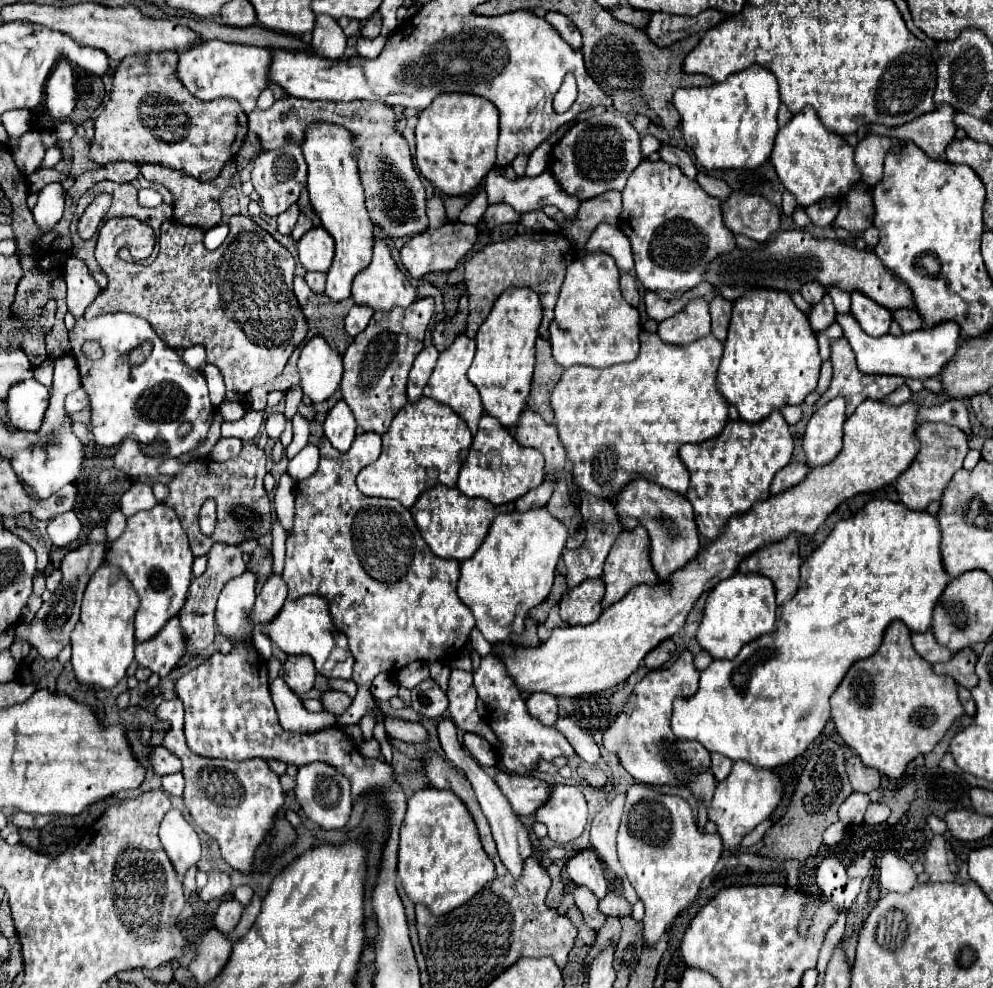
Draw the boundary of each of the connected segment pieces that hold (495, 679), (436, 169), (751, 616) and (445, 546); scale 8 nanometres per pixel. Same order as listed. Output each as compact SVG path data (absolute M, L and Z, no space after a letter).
M490 653L482 657L480 667L474 673L474 685L478 689L480 699L484 699L488 708L487 723L490 723L492 731L496 733L496 737L500 739L504 747L504 751L500 753L500 765L504 765L504 769L516 775L530 775L534 771L534 765L540 759L546 759L546 761L552 761L554 757L570 759L572 755L576 755L576 751L572 749L572 745L566 741L562 733L530 717L520 689L514 685L514 681L504 669L504 663L496 655Z
M468 93L438 95L432 101L432 105L418 115L416 163L422 175L444 195L466 195L474 191L496 163L496 143L498 143L498 111L494 103L490 103L484 97L476 97Z
M734 573L720 581L708 595L696 639L714 659L734 659L746 643L772 633L776 625L776 607L776 589L766 575Z
M436 485L436 487L424 491L410 511L418 513L418 509L426 509L430 513L430 517L432 517L430 527L422 531L422 537L428 543L428 547L432 549L432 553L436 557L442 557L442 559L464 561L464 559L470 559L474 555L474 551L482 545L482 541L484 541L484 537L486 537L486 533L490 529L492 519L498 513L512 513L514 503L492 507L484 499L468 499L456 487Z

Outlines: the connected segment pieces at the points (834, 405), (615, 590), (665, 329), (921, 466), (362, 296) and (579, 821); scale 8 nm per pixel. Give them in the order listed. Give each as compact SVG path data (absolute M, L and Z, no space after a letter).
M842 397L828 401L812 415L802 437L806 465L810 469L834 461L842 449L842 425L846 421L846 403Z
M636 527L634 531L622 531L620 537L616 539L616 543L612 545L612 551L608 553L608 559L604 563L604 585L606 585L606 595L602 599L602 609L614 605L616 601L620 601L628 591L632 591L638 585L648 585L654 587L656 583L656 573L650 565L648 559L648 533L644 533L642 527Z
M702 297L692 299L680 313L658 323L658 335L664 343L686 347L692 341L710 335L708 303Z
M922 423L916 431L920 439L920 451L914 459L914 463L898 477L896 481L896 491L900 495L900 501L912 509L912 511L922 511L926 509L932 501L940 501L944 495L944 487L950 483L952 475L962 467L964 455L968 451L968 439L964 431L958 427L946 425L946 423Z
M374 237L372 261L360 275L356 275L352 283L352 299L356 301L356 305L368 305L372 309L382 309L382 311L390 311L392 307L408 307L412 301L418 299L414 287L410 285L408 277L398 269L390 253L390 247L382 237Z
M552 785L550 799L538 807L534 813L538 823L544 823L548 829L548 837L558 843L566 845L582 835L588 819L588 807L582 791L574 785Z

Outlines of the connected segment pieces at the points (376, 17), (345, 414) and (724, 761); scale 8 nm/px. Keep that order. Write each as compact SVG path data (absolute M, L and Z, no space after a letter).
M376 11L370 19L366 19L366 23L364 23L360 35L366 37L366 39L374 39L374 37L378 37L378 35L380 35L380 23L382 23L382 21L380 21L380 13Z
M338 401L330 409L324 421L324 435L338 451L346 453L354 441L354 431L356 431L356 421L352 411L346 407L344 401Z
M712 755L710 769L712 769L714 777L716 777L718 781L722 781L722 779L728 777L728 773L730 773L730 769L732 769L732 759L728 759L728 757L724 757L724 755Z

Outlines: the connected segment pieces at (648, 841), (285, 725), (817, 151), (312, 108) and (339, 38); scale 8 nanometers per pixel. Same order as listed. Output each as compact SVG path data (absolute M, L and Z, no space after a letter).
M634 783L628 787L622 823L618 831L618 859L632 887L636 889L638 897L642 899L646 907L642 923L644 923L644 939L648 945L656 943L662 937L662 933L674 923L678 913L682 913L694 901L702 879L712 873L722 849L724 845L722 845L720 835L704 835L698 831L694 817L692 817L692 809L682 797L656 793L652 787L644 783Z
M280 677L270 683L270 693L278 711L280 725L288 733L316 733L322 729L336 727L336 717L328 711L308 715L302 707L302 701L286 687Z
M804 107L784 127L778 129L770 161L784 187L802 207L826 197L842 199L860 179L860 173L854 165L854 147L850 147L844 137L826 131L812 107Z
M282 97L270 109L254 109L248 115L250 131L258 135L262 149L276 145L302 143L304 127L312 121L328 121L342 125L356 135L362 153L358 159L362 185L366 191L366 209L372 223L380 225L388 237L410 237L428 229L426 217L426 189L414 169L406 139L394 127L394 111L380 101L310 101L296 97Z
M328 15L316 17L316 27L312 33L312 53L326 59L342 59L346 49L346 35L342 33L336 19Z

